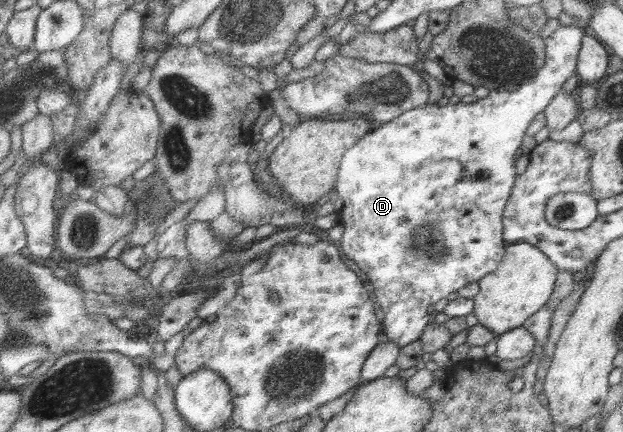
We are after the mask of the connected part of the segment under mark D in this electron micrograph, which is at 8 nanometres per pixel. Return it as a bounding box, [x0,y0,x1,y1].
[334,25,586,348]

